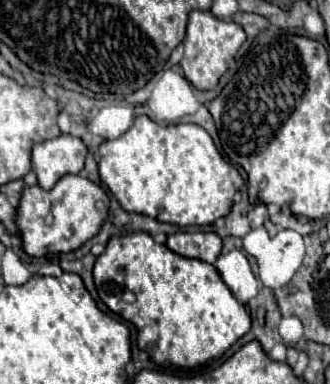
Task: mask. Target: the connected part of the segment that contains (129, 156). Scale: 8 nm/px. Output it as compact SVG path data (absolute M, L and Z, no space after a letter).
M147 115L135 117L131 129L113 141L103 141L97 151L99 177L109 187L113 197L125 211L141 213L153 217L157 221L173 223L173 225L211 225L219 217L225 217L231 211L233 195L243 187L243 177L239 171L225 163L221 153L217 151L211 135L193 123L187 125L159 125L151 121Z

